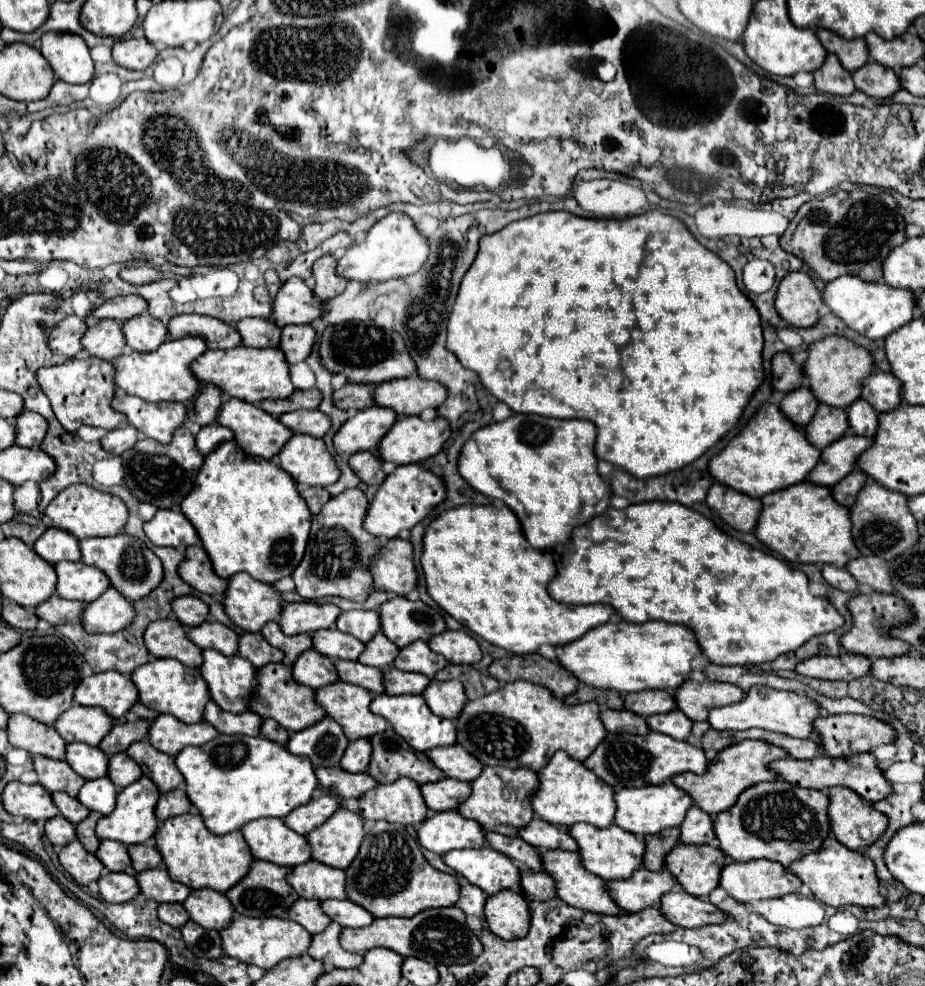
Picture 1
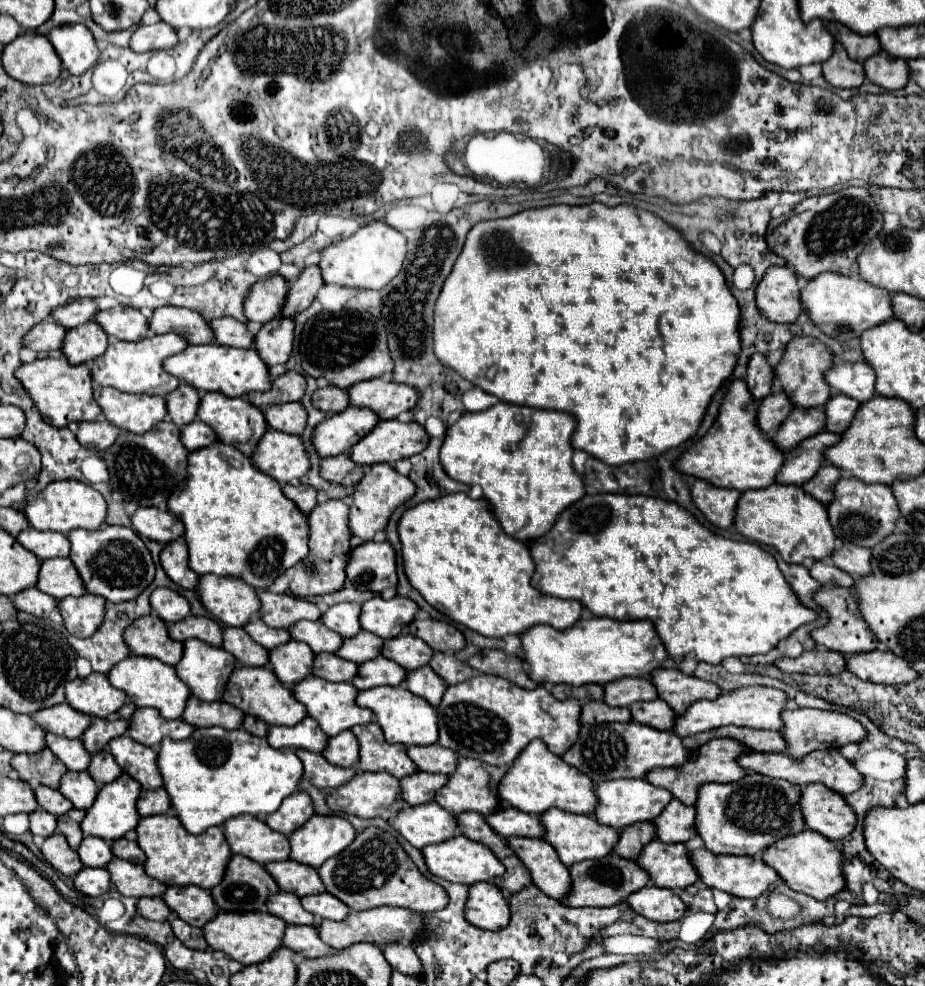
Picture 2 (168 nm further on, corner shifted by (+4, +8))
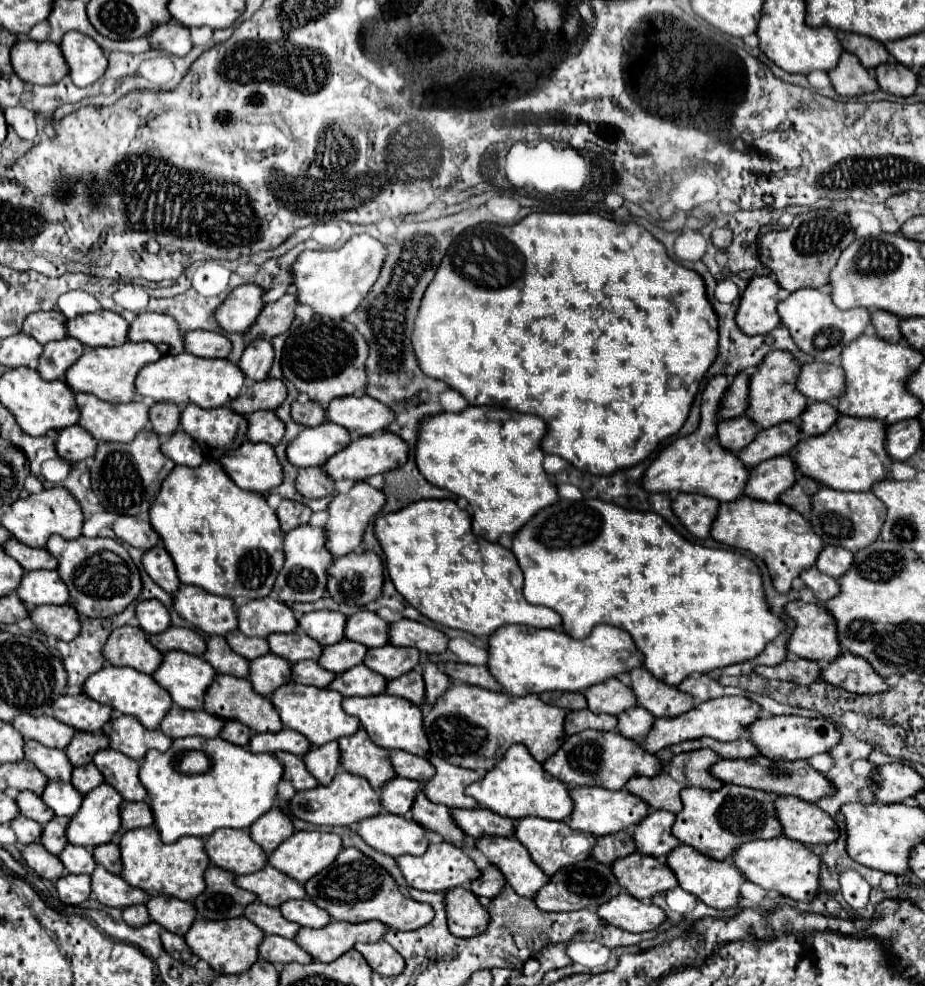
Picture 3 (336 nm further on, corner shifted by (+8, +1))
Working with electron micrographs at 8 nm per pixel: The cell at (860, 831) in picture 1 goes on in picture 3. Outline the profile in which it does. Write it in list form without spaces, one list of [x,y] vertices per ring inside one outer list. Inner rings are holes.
[[[783,795],[777,799],[777,817],[783,825],[783,835],[807,847],[833,843],[839,837],[837,823],[815,803]]]

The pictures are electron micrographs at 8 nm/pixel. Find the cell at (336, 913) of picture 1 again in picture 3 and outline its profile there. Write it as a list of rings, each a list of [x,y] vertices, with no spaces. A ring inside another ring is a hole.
[[[301,899],[301,901],[287,901],[283,903],[281,907],[281,913],[285,919],[289,921],[295,921],[299,923],[301,927],[313,927],[313,929],[319,929],[319,927],[325,927],[329,921],[331,921],[331,915],[317,907],[313,901],[309,899]]]

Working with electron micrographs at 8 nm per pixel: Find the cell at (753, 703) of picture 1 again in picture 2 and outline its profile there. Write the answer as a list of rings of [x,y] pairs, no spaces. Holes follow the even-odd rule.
[[[747,686],[747,688],[737,688],[731,692],[721,692],[715,700],[701,700],[701,702],[693,702],[685,714],[675,718],[673,724],[673,732],[679,738],[691,736],[691,734],[699,734],[705,732],[709,728],[695,728],[695,726],[745,726],[745,728],[755,728],[755,730],[781,730],[783,722],[781,722],[781,712],[785,708],[787,696],[785,692],[777,690],[777,688],[765,688],[765,686]]]

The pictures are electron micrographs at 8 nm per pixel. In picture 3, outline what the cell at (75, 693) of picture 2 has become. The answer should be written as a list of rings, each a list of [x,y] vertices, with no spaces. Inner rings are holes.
[[[85,693],[61,695],[53,703],[53,715],[65,725],[75,727],[77,731],[99,731],[107,721],[111,721],[113,709],[109,705],[97,703]]]

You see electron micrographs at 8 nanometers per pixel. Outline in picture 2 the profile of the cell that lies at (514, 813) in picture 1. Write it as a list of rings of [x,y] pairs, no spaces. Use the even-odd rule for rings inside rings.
[[[459,758],[455,772],[449,776],[447,784],[443,788],[437,790],[435,802],[441,804],[441,808],[451,810],[453,814],[461,814],[463,810],[473,810],[479,812],[483,816],[495,812],[495,808],[499,806],[497,800],[497,782],[503,776],[503,770],[499,768],[489,768],[485,764],[481,764],[479,760],[471,760],[471,758]]]

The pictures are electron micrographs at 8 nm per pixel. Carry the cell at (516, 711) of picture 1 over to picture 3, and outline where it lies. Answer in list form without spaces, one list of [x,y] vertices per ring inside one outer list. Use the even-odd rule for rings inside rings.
[[[453,683],[425,717],[425,733],[433,757],[441,757],[457,767],[487,773],[513,743],[527,745],[533,757],[539,763],[545,763],[565,741],[563,721],[565,711],[543,703],[539,695],[515,697],[465,683]]]

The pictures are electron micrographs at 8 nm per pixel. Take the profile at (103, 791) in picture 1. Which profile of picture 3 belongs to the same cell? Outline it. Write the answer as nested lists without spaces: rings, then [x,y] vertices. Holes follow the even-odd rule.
[[[49,781],[41,799],[55,811],[55,815],[67,815],[73,817],[77,809],[81,807],[81,793],[71,783],[61,783],[61,781]]]

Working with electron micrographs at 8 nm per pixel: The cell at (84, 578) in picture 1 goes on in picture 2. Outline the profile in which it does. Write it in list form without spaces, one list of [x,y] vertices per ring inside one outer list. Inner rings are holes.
[[[51,558],[41,562],[37,588],[57,600],[65,596],[81,596],[85,588],[81,584],[79,572],[69,558]]]

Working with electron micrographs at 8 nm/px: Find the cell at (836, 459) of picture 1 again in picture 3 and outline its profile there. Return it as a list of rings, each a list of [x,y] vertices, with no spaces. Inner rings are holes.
[[[791,455],[773,457],[751,469],[751,479],[745,495],[761,501],[777,501],[781,493],[793,487],[797,479],[797,465]]]

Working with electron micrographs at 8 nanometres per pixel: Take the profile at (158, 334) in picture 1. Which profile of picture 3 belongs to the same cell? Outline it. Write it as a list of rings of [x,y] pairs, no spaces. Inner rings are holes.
[[[95,311],[67,321],[67,335],[79,339],[85,347],[117,347],[129,341],[129,323],[113,311]]]

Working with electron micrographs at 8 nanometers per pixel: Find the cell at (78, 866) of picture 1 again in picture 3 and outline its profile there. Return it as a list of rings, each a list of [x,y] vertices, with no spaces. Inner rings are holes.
[[[33,843],[23,849],[23,857],[27,865],[45,879],[61,879],[65,875],[65,867],[61,859],[53,853],[49,853],[43,843]]]

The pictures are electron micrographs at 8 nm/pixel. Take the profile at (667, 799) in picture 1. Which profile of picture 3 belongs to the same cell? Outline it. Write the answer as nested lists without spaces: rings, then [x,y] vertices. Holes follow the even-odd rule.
[[[573,787],[571,799],[575,807],[569,819],[569,827],[573,827],[575,831],[587,831],[587,829],[613,829],[613,833],[631,831],[649,813],[649,805],[637,795],[629,793],[627,789],[611,791],[605,787]]]

